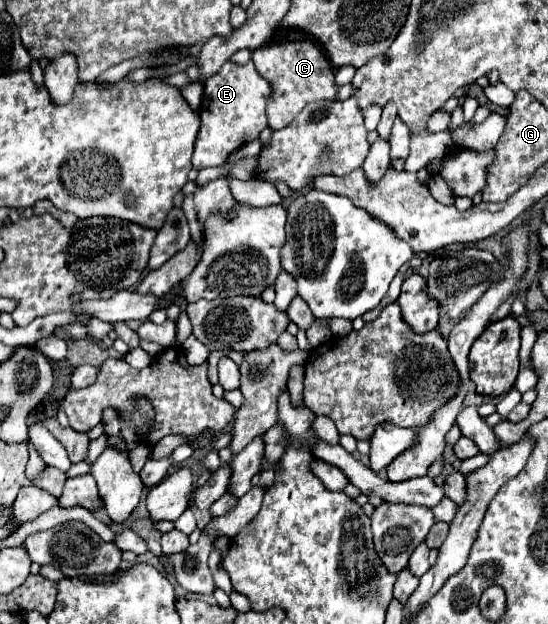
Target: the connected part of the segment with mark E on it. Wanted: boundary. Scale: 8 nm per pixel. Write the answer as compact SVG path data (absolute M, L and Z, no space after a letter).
M226 61L226 65L222 65L222 69L204 83L200 131L192 155L194 169L222 165L234 149L250 143L260 135L262 129L268 127L266 101L270 97L270 91L270 83L254 69L252 61L248 61L246 65L234 65Z

